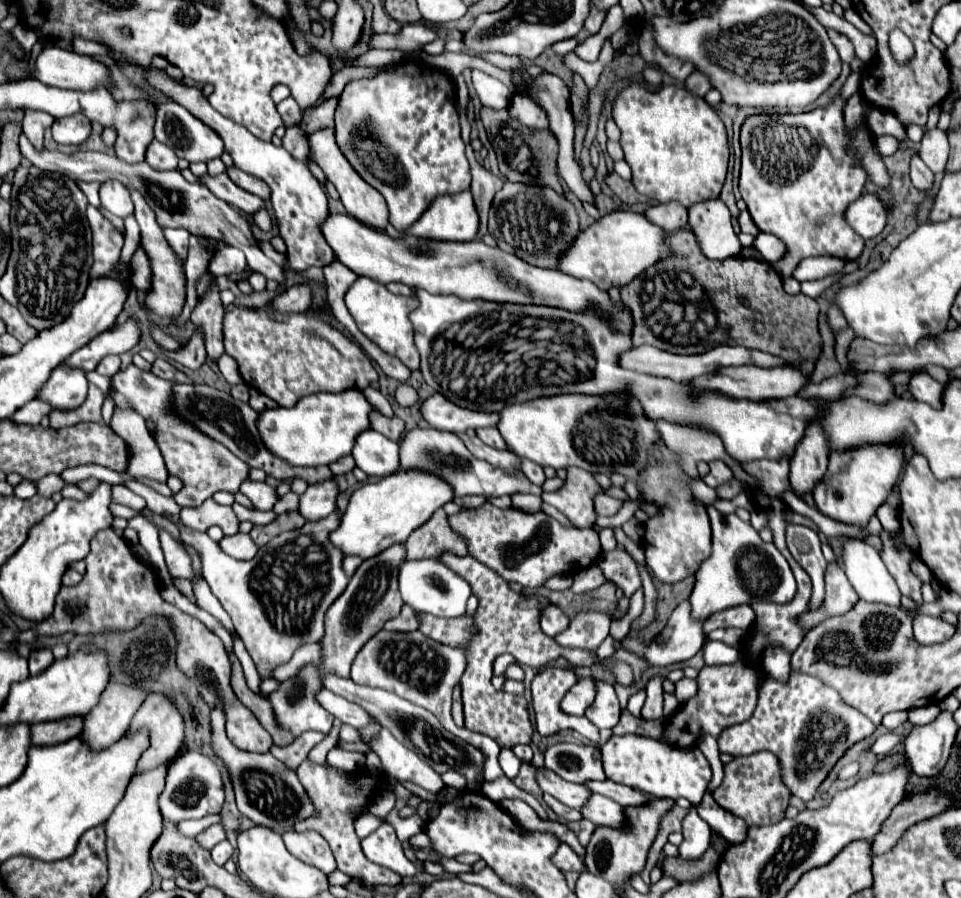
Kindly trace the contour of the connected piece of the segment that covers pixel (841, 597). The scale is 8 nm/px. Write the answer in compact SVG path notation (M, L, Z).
M828 563L824 579L826 579L826 599L824 599L822 609L818 609L810 615L802 615L802 619L800 619L802 625L808 629L828 617L842 615L842 613L850 611L860 599L838 563Z

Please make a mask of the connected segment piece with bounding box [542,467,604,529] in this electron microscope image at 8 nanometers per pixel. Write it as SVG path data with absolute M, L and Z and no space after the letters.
M568 467L564 485L554 493L542 493L542 501L554 505L574 527L586 529L596 523L594 497L602 491L594 475L578 467Z

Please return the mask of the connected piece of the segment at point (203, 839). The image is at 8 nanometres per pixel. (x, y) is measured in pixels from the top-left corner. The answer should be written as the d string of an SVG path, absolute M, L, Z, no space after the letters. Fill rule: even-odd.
M218 823L218 825L210 825L208 829L204 829L200 835L198 835L198 843L204 847L204 849L212 849L214 845L218 845L220 841L226 839L226 831L224 827Z

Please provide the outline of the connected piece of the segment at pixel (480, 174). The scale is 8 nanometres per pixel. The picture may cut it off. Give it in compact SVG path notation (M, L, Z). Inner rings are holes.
M468 145L468 161L470 161L470 173L472 173L472 195L474 195L474 203L476 203L476 209L478 209L478 215L480 215L480 233L478 233L478 239L482 235L488 233L486 229L486 221L488 221L488 209L490 209L490 203L496 195L496 191L504 185L504 181L496 175L492 175L490 171L486 171L472 155L472 149Z

